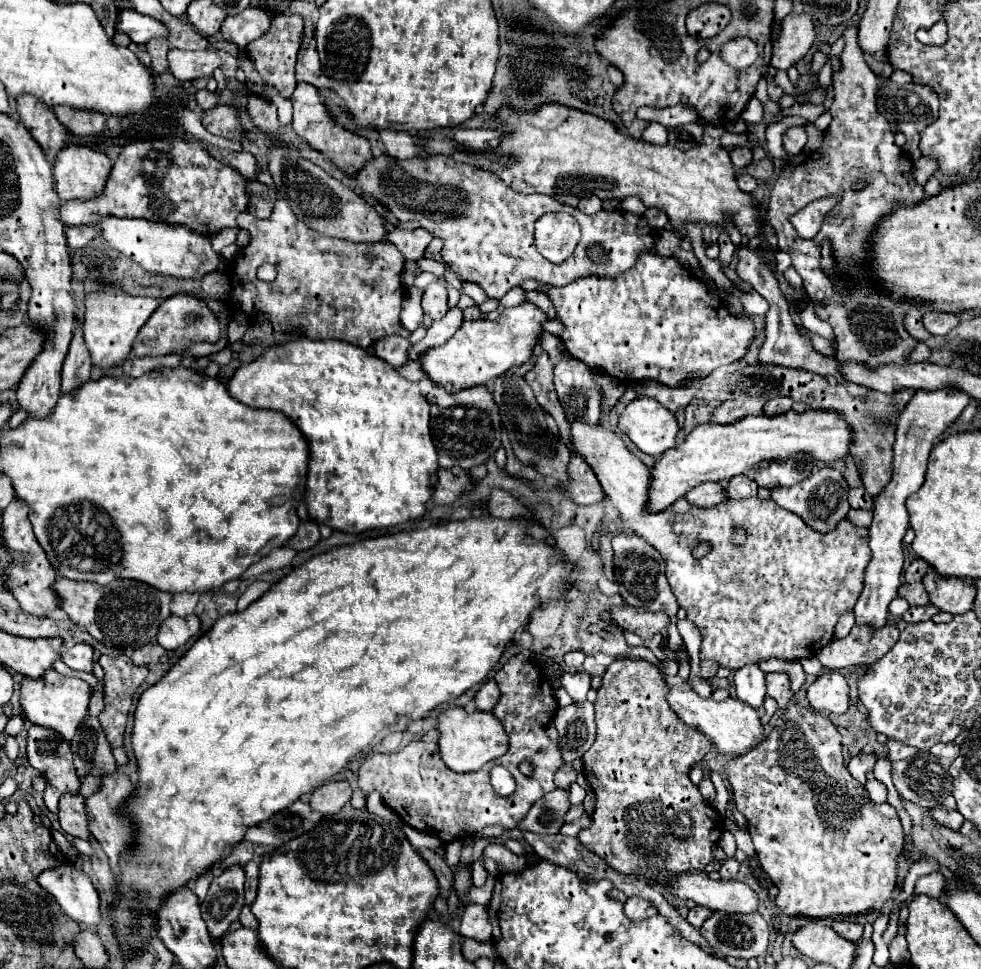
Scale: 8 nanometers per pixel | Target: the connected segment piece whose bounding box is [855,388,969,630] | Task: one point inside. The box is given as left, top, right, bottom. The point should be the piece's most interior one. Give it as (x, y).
(929, 413)

